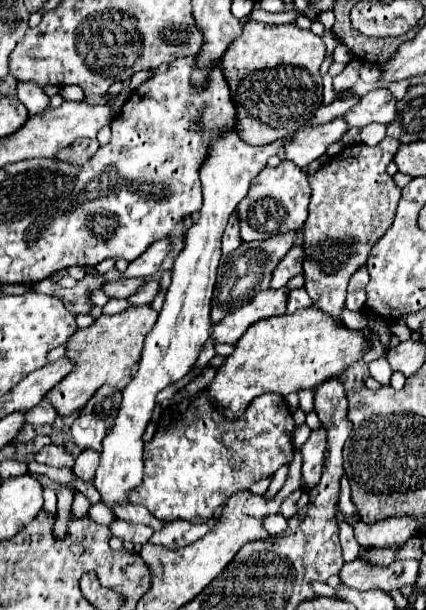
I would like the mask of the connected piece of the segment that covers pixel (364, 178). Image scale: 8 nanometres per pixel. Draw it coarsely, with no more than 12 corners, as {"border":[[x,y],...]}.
{"border":[[400,141],[348,145],[308,177],[304,289],[342,321],[394,221]]}

